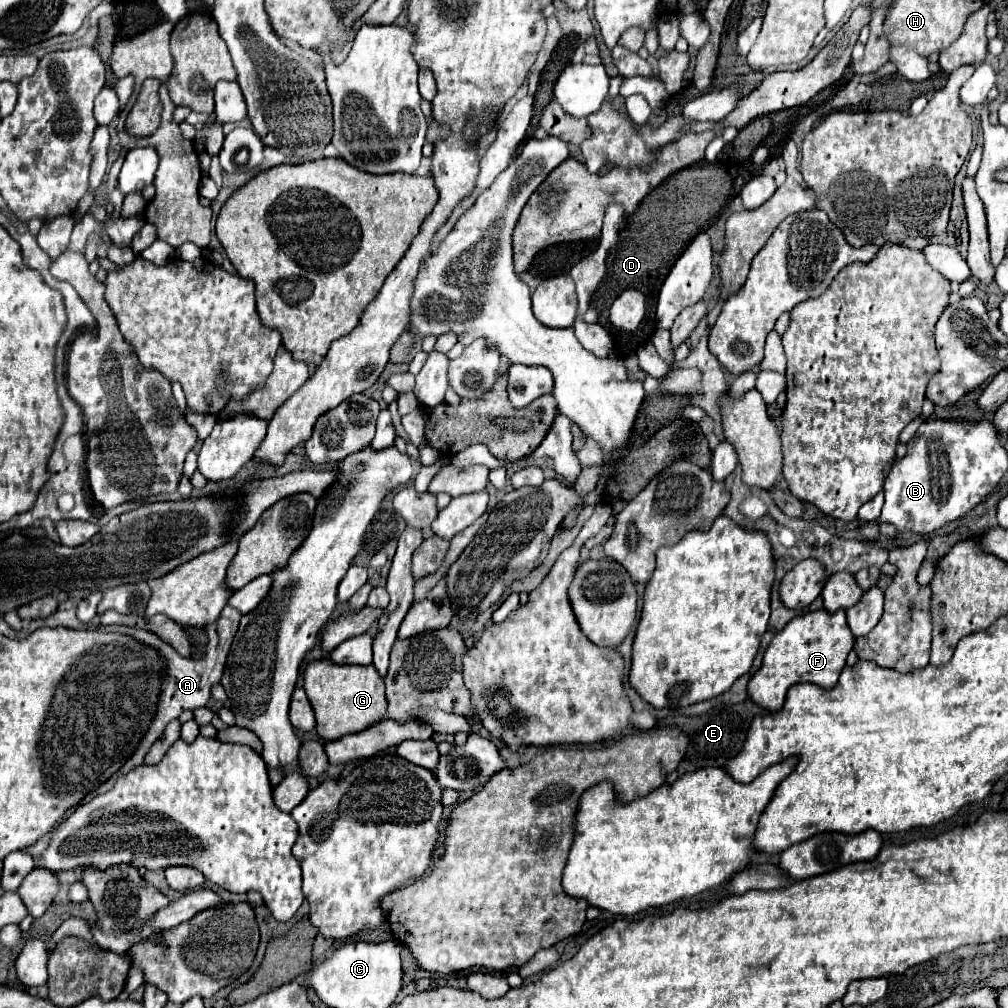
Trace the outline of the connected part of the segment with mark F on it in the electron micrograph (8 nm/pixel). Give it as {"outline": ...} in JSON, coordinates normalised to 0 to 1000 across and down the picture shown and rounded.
{"outline":[[[811,605],[789,611],[765,635],[757,653],[757,661],[743,675],[743,692],[755,702],[771,706],[777,702],[781,685],[791,677],[807,677],[814,683],[826,683],[832,675],[832,669],[840,657],[840,649],[844,647],[846,639],[848,633],[838,617],[838,605],[830,605],[826,609],[820,605]]]}

